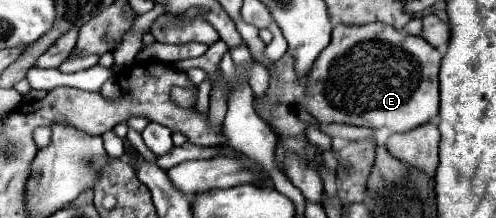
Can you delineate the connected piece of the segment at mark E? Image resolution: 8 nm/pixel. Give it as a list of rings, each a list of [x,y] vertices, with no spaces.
[[[373,22],[363,26],[335,26],[331,32],[329,46],[321,52],[317,58],[311,74],[305,80],[297,80],[293,72],[293,60],[291,56],[283,56],[277,60],[277,76],[271,78],[271,88],[265,96],[265,104],[259,110],[259,114],[265,118],[269,104],[281,102],[281,104],[301,104],[315,116],[319,122],[331,124],[351,124],[351,126],[367,126],[367,128],[389,128],[391,132],[409,132],[417,126],[423,126],[431,122],[439,114],[439,62],[443,54],[427,44],[421,36],[411,36],[401,30],[395,30],[389,24]]]

